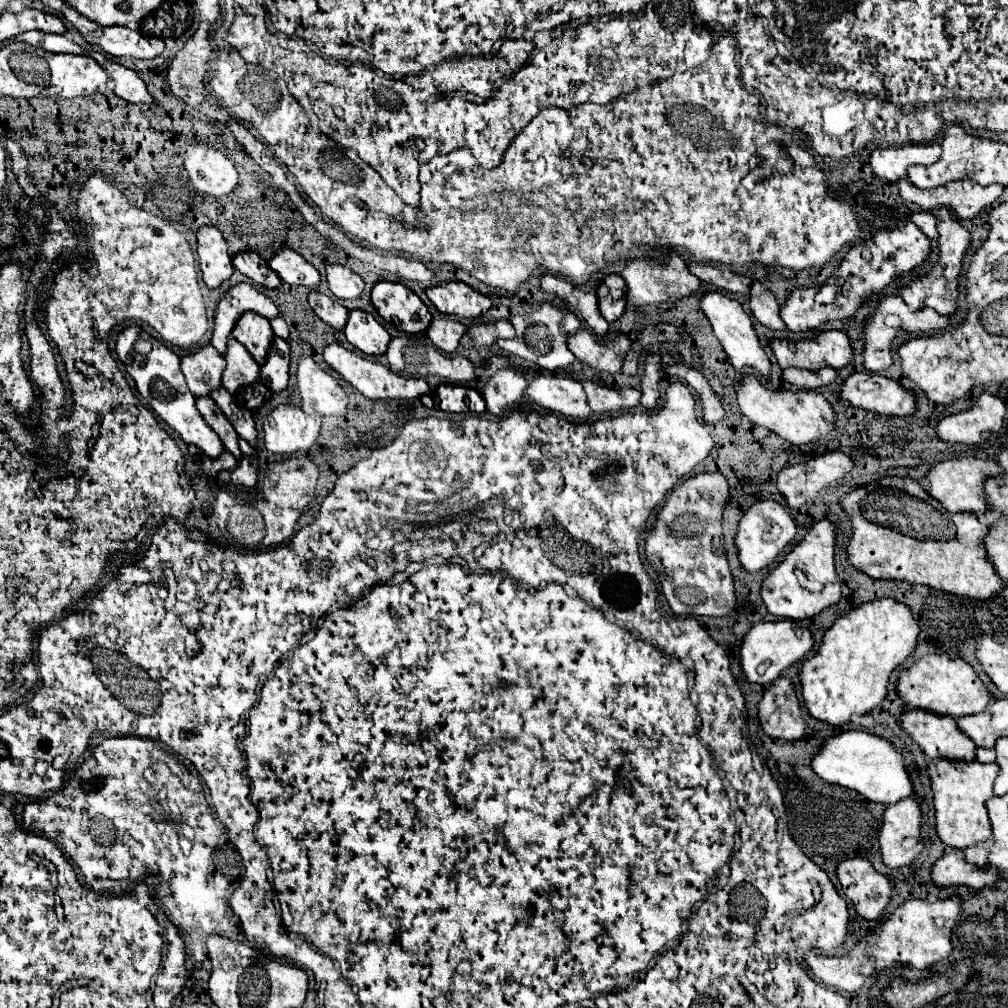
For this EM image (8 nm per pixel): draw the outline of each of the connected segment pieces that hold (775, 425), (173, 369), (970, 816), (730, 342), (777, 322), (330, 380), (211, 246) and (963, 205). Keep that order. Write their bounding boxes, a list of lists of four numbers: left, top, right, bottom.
[[734,374,834,446],[116,324,224,458],[926,760,998,848],[700,290,770,378],[750,282,786,330],[296,356,348,416],[196,226,234,288],[898,178,1002,218]]

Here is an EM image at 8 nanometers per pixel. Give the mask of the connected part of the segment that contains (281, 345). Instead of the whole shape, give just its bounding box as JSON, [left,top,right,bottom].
[260,336,290,392]

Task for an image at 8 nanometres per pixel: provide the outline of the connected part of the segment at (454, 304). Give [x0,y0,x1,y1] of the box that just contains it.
[426,282,492,318]

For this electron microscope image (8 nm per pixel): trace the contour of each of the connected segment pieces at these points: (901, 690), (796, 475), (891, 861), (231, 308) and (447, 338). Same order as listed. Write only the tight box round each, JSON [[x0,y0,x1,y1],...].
[[896,656,992,718],[776,452,852,508],[878,798,924,868],[210,282,278,354],[426,318,466,354]]

